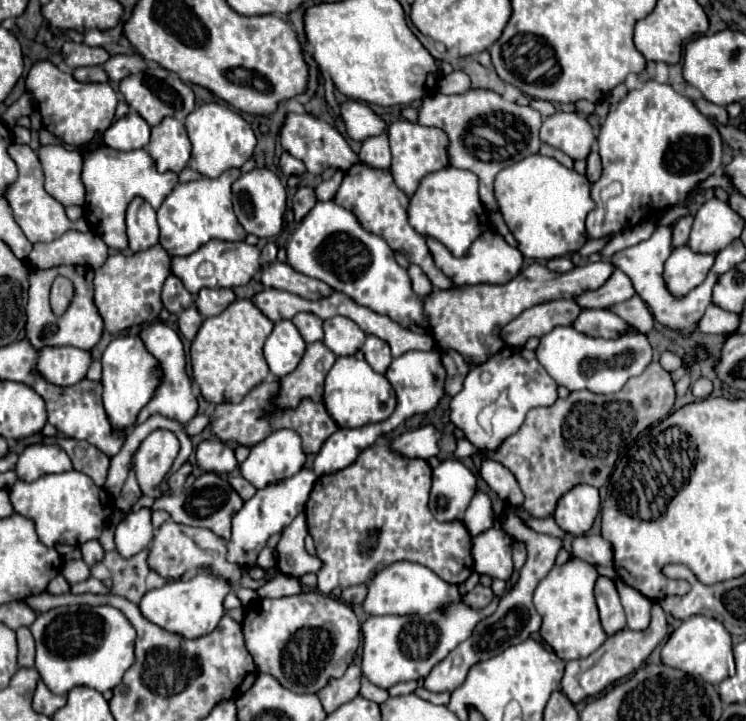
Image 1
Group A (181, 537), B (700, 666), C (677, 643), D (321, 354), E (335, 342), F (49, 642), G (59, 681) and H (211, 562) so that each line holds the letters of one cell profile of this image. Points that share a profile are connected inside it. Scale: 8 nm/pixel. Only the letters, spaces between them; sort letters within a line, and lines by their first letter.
A H
B C
D
E
F G

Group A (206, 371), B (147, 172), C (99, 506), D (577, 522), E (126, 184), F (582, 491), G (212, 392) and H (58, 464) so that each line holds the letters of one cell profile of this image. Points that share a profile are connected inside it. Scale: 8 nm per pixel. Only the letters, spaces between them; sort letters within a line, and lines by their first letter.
A G
B E
C
D F
H

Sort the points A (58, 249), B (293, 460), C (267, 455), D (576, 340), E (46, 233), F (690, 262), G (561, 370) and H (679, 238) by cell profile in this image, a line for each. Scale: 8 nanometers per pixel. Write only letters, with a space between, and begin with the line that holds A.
A
B C
D G
E
F
H

